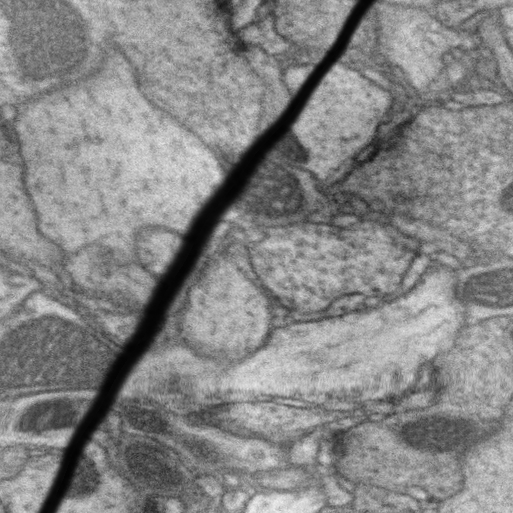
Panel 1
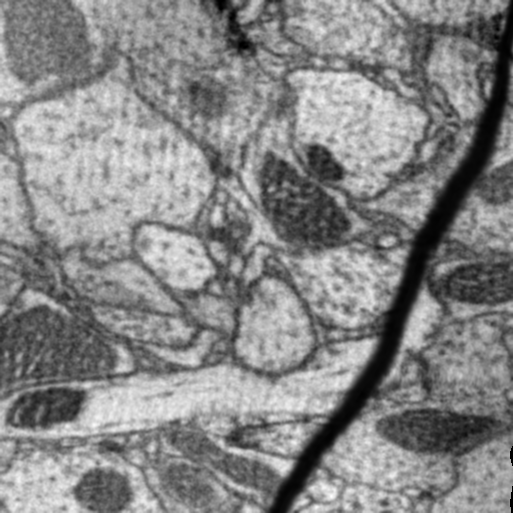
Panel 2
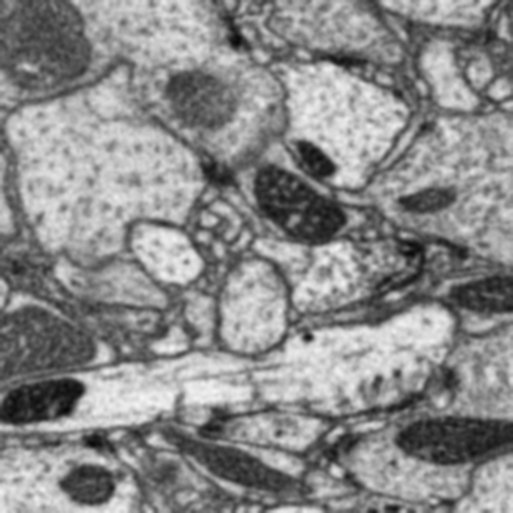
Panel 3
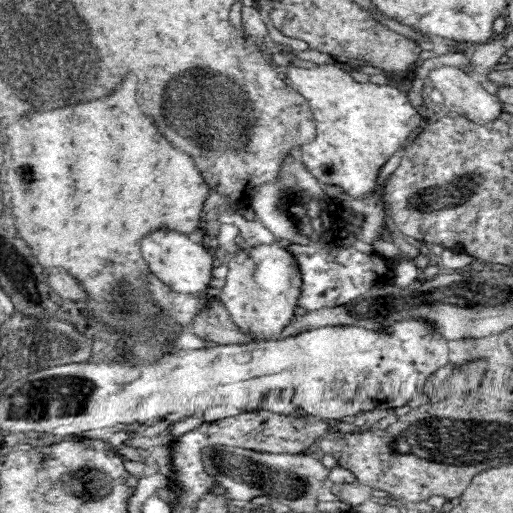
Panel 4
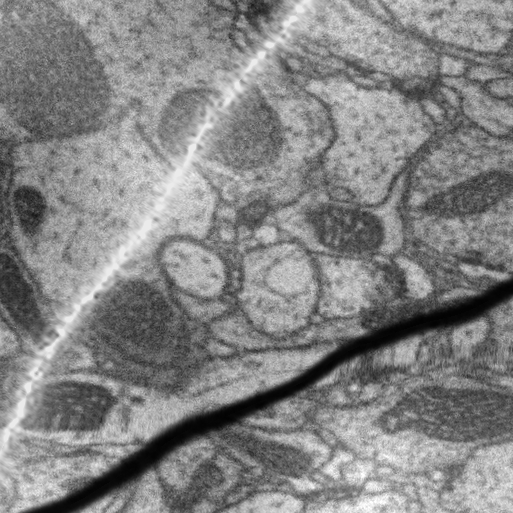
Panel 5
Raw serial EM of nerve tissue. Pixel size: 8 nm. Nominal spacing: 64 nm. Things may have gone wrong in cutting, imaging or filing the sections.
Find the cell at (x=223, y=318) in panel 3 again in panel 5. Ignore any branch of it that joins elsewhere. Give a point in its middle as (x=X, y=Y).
(x=281, y=286)

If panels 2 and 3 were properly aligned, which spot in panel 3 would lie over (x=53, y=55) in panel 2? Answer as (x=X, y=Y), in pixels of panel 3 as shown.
(x=47, y=52)

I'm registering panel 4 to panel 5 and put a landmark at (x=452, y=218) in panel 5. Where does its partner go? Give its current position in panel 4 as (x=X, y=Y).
(x=439, y=211)

